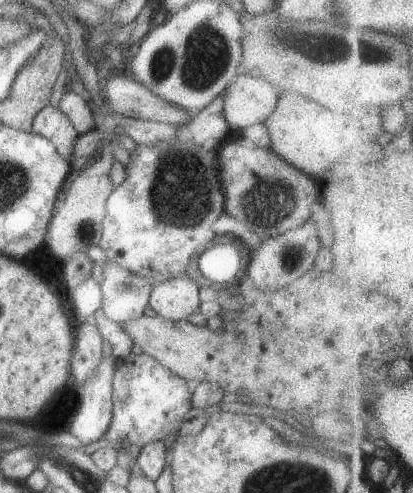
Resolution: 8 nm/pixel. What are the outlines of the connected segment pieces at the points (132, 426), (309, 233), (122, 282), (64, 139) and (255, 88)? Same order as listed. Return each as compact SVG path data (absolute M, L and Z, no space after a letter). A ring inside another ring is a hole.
M143 352L116 360L112 376L111 422L101 440L118 450L126 446L143 448L151 442L162 441L169 434L178 434L183 414L192 407L190 388L183 378Z
M305 220L301 226L287 230L279 235L267 236L261 244L249 252L249 262L245 273L249 279L261 290L273 292L277 288L285 288L295 278L303 276L307 270L314 266L315 257L320 249L320 240L314 222Z
M109 259L102 264L100 283L103 314L115 322L135 320L143 315L152 286L143 276L135 276Z
M50 105L39 109L33 117L32 132L51 140L57 154L67 160L71 154L71 145L78 137L69 119L57 107Z
M241 76L223 92L223 118L229 132L263 122L275 108L279 92L261 78Z

